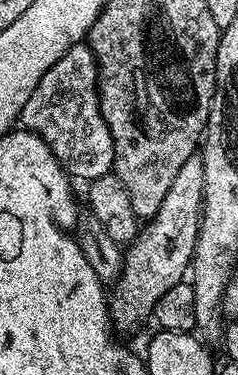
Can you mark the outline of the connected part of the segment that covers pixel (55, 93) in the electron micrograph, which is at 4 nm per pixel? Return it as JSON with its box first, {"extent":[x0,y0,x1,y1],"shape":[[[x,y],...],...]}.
{"extent":[20,42,114,180],"shape":[[[85,42],[68,49],[40,77],[40,85],[32,89],[32,97],[24,105],[20,123],[45,141],[58,164],[75,180],[99,179],[113,172],[114,142],[98,100],[98,62],[93,49]]]}

